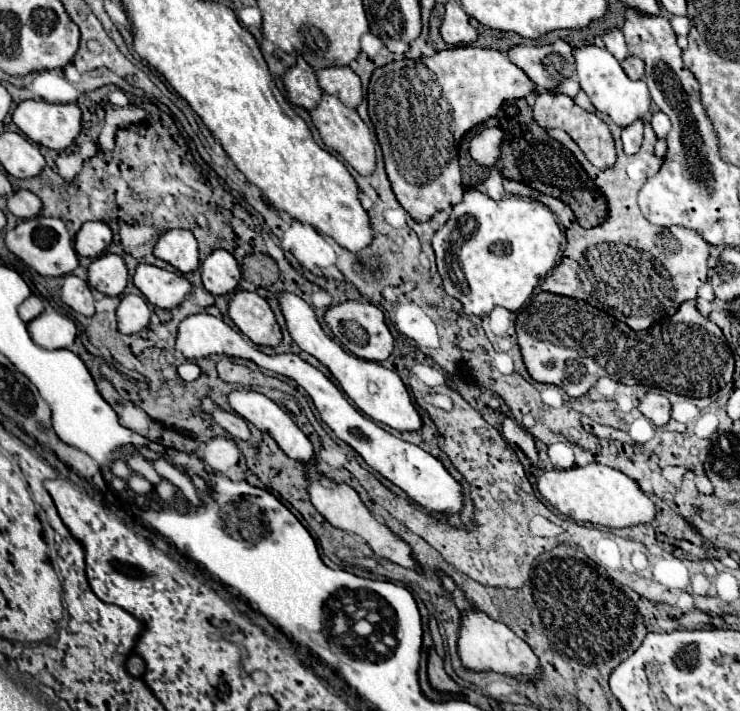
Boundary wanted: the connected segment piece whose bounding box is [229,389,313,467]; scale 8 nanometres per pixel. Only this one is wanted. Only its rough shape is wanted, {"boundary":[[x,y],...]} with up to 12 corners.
{"boundary":[[237,389],[229,405],[269,433],[295,461],[311,467],[313,447],[269,397]]}

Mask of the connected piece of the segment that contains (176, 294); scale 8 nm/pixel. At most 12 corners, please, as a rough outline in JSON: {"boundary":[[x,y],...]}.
{"boundary":[[139,265],[133,283],[161,309],[191,289],[181,273]]}

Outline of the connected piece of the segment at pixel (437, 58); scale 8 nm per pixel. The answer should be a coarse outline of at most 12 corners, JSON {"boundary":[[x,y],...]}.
{"boundary":[[473,45],[373,71],[369,115],[415,221],[461,203],[459,145],[537,95]]}

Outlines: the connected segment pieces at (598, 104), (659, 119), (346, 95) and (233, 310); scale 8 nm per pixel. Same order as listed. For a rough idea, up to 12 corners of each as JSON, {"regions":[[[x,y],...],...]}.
{"regions":[[[605,47],[573,49],[575,75],[619,127],[647,117],[645,79]],[[657,111],[651,125],[657,137],[667,137],[671,121]],[[351,67],[317,73],[319,87],[347,107],[363,101],[361,79]],[[253,291],[231,295],[231,321],[257,345],[275,347],[281,329]]]}

